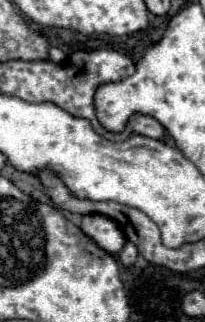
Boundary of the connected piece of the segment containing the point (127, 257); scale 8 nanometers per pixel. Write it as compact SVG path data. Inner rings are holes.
M126 242L124 244L124 250L120 250L118 254L118 260L124 264L124 266L132 266L136 262L136 256L138 256L138 250L132 242Z

